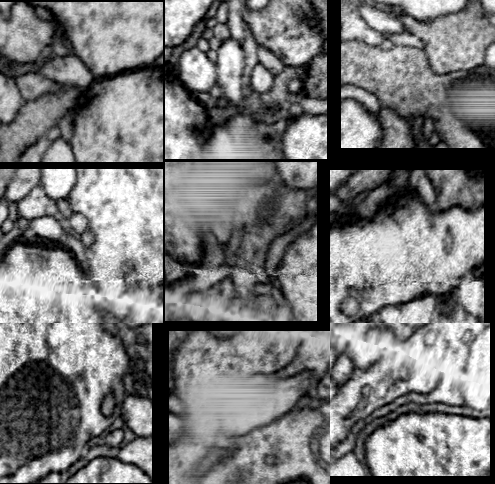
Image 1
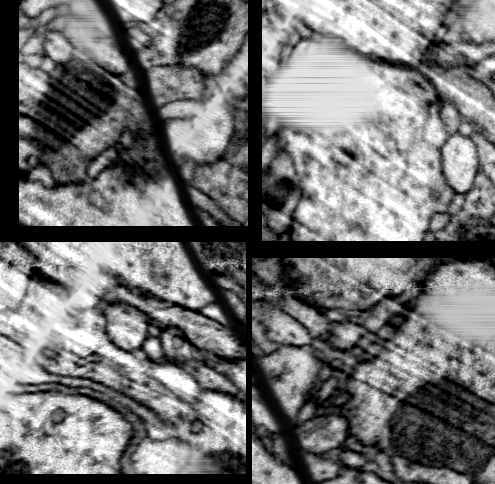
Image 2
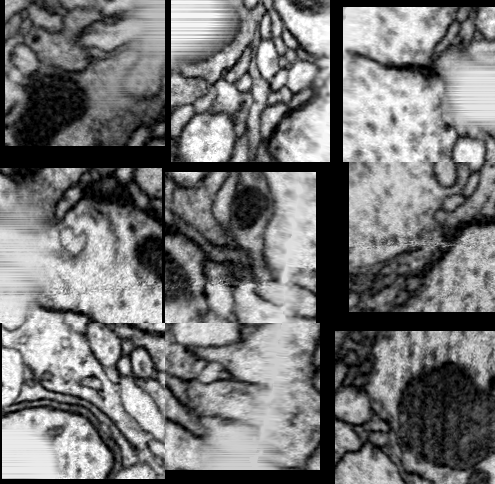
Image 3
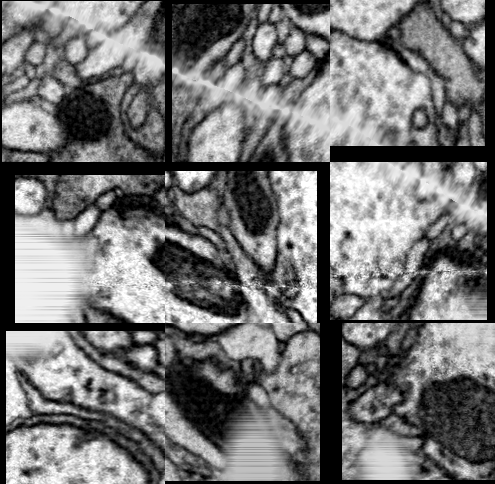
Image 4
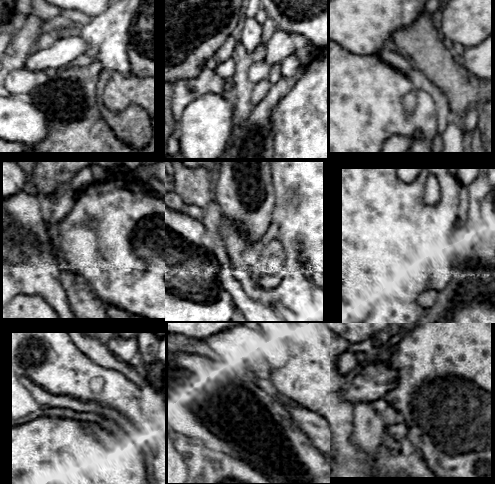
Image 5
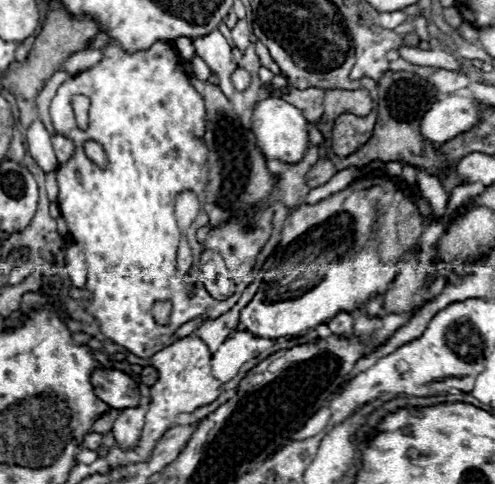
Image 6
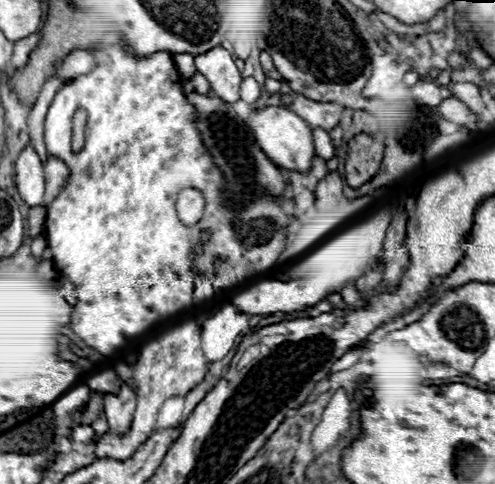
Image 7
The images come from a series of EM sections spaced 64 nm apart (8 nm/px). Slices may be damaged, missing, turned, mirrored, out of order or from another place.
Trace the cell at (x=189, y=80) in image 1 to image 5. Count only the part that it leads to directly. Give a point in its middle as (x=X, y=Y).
(x=290, y=66)

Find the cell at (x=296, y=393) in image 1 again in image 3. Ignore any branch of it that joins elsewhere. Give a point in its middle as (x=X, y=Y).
(x=235, y=401)

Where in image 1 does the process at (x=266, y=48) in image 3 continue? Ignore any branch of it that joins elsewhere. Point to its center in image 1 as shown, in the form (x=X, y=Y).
(x=231, y=60)

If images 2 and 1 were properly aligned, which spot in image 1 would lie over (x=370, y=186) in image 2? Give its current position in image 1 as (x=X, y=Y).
(x=135, y=192)

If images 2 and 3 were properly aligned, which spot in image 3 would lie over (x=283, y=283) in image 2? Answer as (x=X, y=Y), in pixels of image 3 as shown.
(x=269, y=277)

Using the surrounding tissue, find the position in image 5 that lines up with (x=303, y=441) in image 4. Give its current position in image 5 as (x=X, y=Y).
(x=319, y=430)

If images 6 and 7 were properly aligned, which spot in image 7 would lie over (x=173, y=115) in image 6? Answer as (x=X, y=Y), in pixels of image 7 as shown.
(x=173, y=124)

